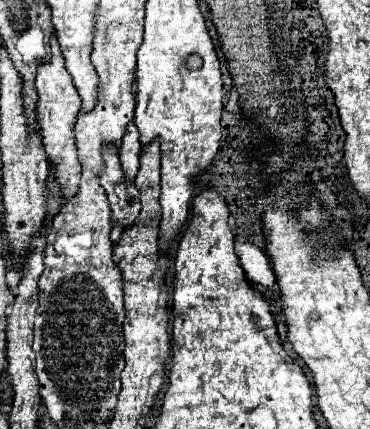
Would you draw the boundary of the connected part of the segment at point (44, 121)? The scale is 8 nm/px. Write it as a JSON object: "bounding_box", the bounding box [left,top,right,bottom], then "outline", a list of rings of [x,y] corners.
{"bounding_box":[35,34,81,200],"outline":[[[57,34],[51,36],[49,46],[51,46],[51,60],[37,66],[37,78],[35,78],[35,88],[39,94],[37,116],[39,116],[39,130],[43,136],[47,160],[53,162],[55,166],[57,180],[63,188],[63,198],[69,200],[77,192],[79,172],[81,172],[81,164],[77,158],[77,144],[75,144],[75,120],[81,110],[81,96],[73,84],[73,78],[69,76],[65,68],[65,60],[61,54],[61,46],[57,42]]]}

